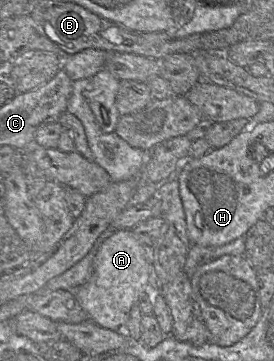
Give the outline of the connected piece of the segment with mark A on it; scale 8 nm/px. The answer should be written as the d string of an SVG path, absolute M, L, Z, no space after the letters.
M116 230L101 243L94 257L92 273L88 281L74 290L68 290L75 294L90 321L113 331L125 330L125 324L132 306L138 303L141 295L149 290L152 263L149 260L148 249L151 248L142 245L132 230Z

